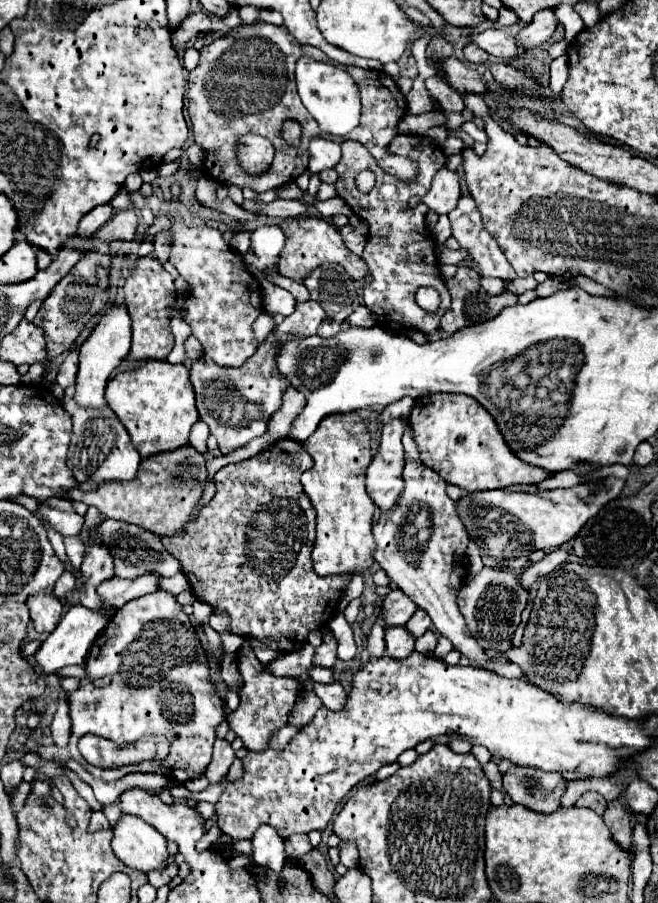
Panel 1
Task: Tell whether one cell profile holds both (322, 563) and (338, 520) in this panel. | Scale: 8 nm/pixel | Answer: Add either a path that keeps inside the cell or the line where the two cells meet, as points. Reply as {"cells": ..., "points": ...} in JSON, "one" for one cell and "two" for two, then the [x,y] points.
{"cells":"one","points":[[327,564],[340,543]]}

